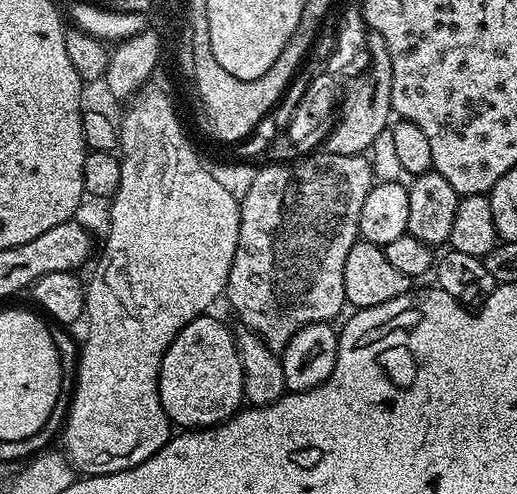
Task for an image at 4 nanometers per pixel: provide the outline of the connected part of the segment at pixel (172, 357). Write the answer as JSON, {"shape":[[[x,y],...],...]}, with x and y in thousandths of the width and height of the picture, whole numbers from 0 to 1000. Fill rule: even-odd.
{"shape":[[[410,636],[375,644],[352,660],[313,725],[306,798],[327,852],[348,870],[412,866],[455,842],[474,806],[472,751],[453,672]]]}

